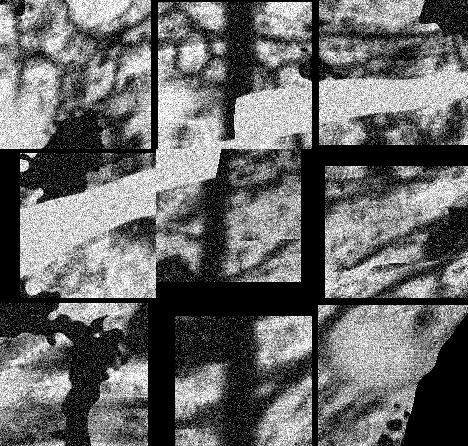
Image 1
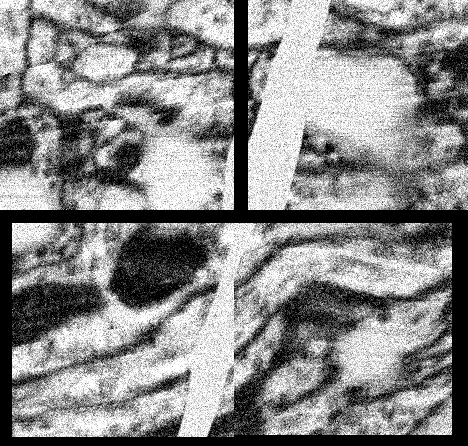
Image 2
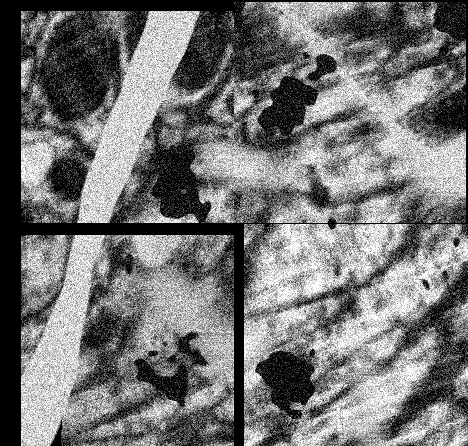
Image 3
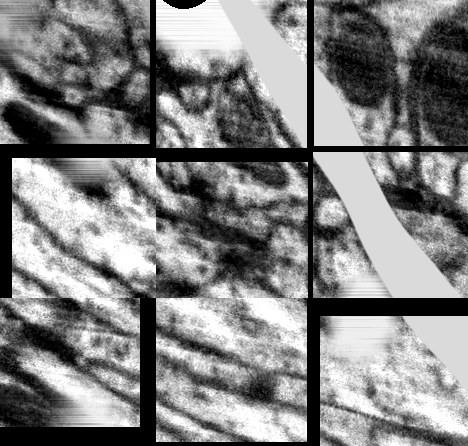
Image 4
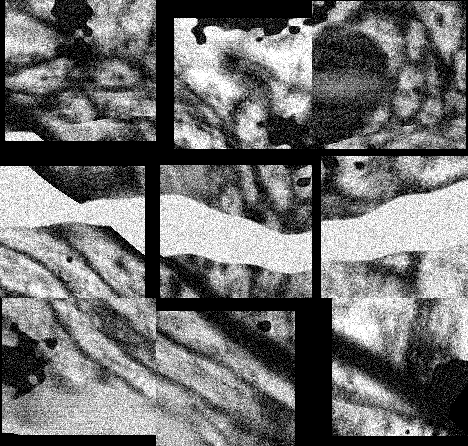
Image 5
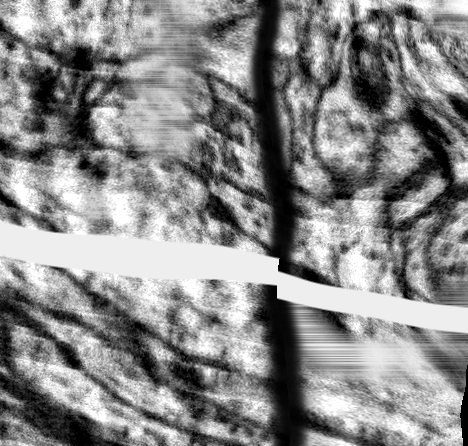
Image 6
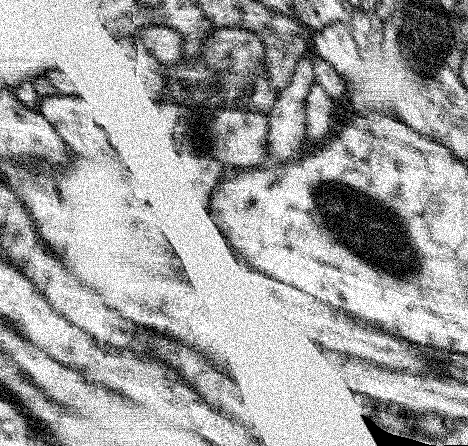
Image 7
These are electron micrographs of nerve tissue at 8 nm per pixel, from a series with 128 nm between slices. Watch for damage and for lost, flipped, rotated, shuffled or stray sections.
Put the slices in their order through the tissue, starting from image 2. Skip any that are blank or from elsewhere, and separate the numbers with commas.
2, 1, 6, 7, 5, 4, 3

